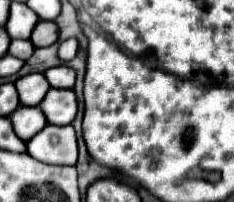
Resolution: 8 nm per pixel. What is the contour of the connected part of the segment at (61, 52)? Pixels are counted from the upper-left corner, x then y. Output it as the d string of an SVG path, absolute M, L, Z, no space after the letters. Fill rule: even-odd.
M70 38L70 40L64 40L58 48L58 56L60 60L64 62L70 62L74 56L76 56L76 50L78 50L78 40L76 38Z

